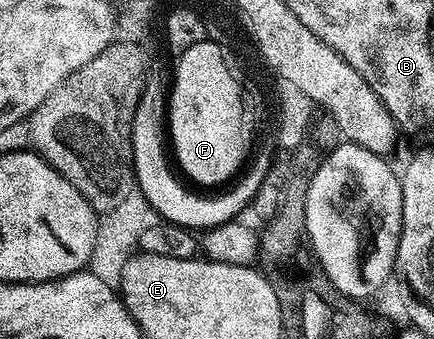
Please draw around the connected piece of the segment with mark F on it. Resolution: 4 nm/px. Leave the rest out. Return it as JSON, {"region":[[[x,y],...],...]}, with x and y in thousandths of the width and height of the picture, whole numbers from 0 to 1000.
{"region":[[[468,121],[449,127],[449,139],[431,139],[431,150],[422,150],[403,180],[403,195],[408,218],[399,227],[399,251],[394,239],[385,310],[389,298],[389,392],[399,401],[408,475],[440,531],[463,546],[516,549],[558,496],[555,460],[569,445],[553,410],[553,345],[560,330],[555,263],[525,206],[518,153],[491,121]]]}

